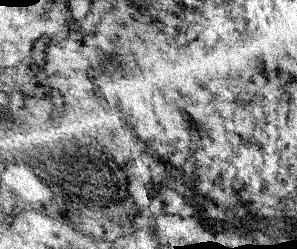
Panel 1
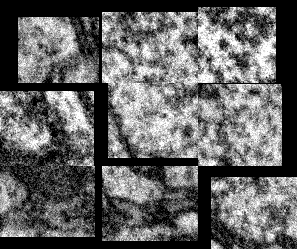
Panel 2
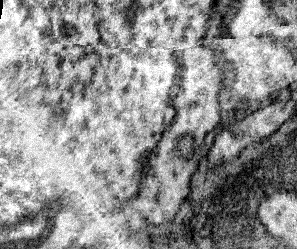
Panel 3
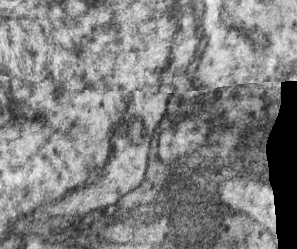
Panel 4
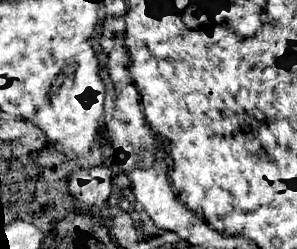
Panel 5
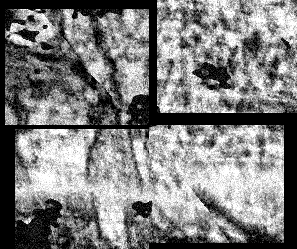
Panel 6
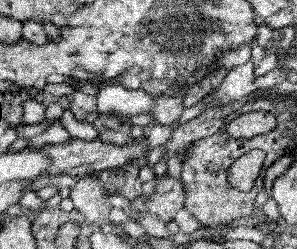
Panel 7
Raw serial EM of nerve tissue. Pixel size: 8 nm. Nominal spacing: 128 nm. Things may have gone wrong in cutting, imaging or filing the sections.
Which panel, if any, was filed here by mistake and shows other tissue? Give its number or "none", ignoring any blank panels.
7

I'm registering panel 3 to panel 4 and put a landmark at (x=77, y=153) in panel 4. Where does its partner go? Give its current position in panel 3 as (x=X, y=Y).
(x=107, y=174)

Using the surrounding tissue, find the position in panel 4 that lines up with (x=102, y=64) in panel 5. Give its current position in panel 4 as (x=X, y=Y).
(x=199, y=39)

